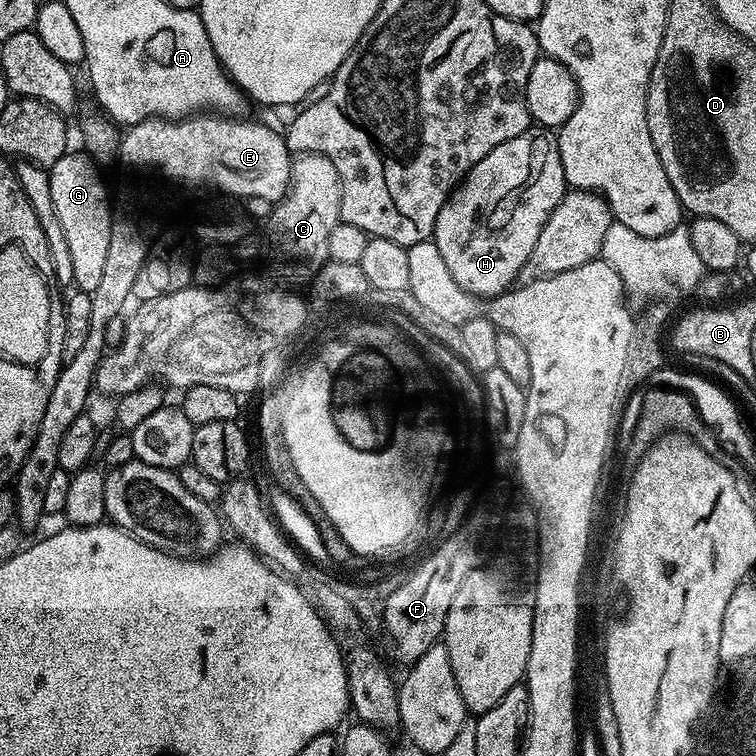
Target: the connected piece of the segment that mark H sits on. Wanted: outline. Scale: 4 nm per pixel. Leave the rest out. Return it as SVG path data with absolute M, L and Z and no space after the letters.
M532 126L527 132L518 134L518 138L510 138L502 142L502 146L494 146L478 166L465 174L442 210L438 210L432 239L438 246L438 254L442 254L442 262L446 262L446 270L454 274L454 282L477 298L491 298L509 291L517 283L522 266L526 266L526 258L530 258L538 242L538 234L542 234L542 226L546 226L554 206L558 206L565 191L560 141L551 131Z

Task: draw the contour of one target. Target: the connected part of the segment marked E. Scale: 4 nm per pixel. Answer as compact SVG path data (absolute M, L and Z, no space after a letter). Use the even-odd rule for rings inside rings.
M197 114L183 120L153 118L131 125L121 135L118 165L124 171L124 189L120 201L117 199L114 204L110 247L106 250L102 278L98 290L91 293L90 334L86 334L86 342L77 356L61 367L50 398L46 398L46 414L38 422L38 434L14 477L16 520L25 529L34 527L40 516L45 515L42 501L46 486L58 468L58 445L70 422L85 415L88 390L93 389L96 367L106 350L106 322L125 311L124 303L132 296L134 278L138 278L149 247L161 231L160 223L171 214L172 207L187 192L199 188L269 202L281 200L288 192L294 156L288 151L287 139L274 129L248 119L223 114Z

